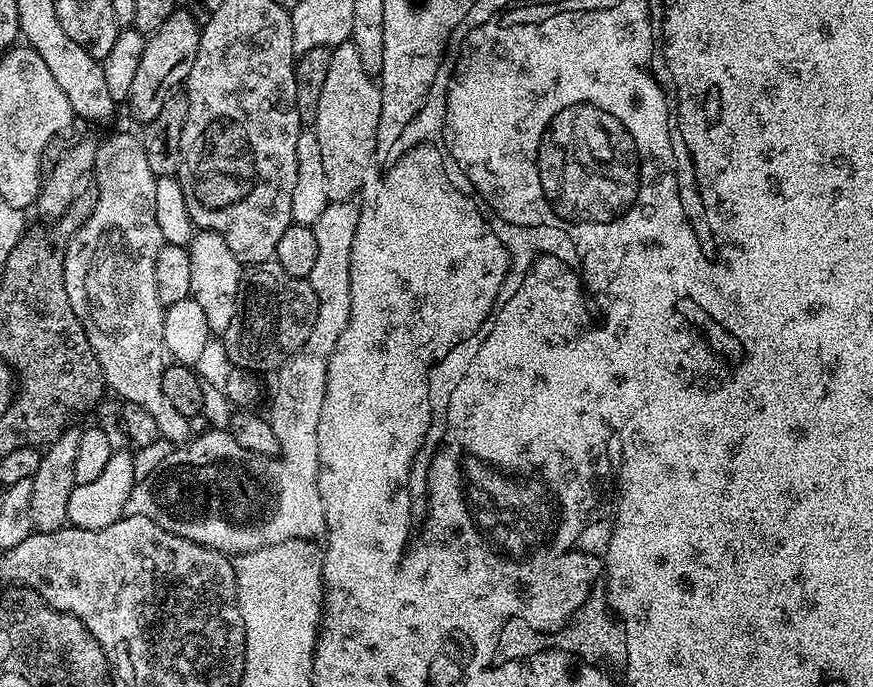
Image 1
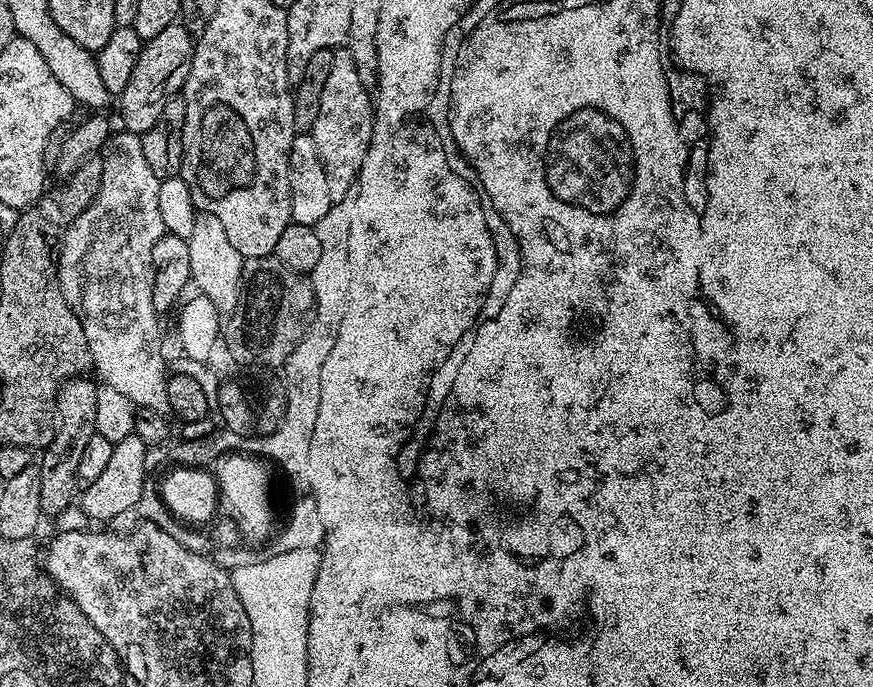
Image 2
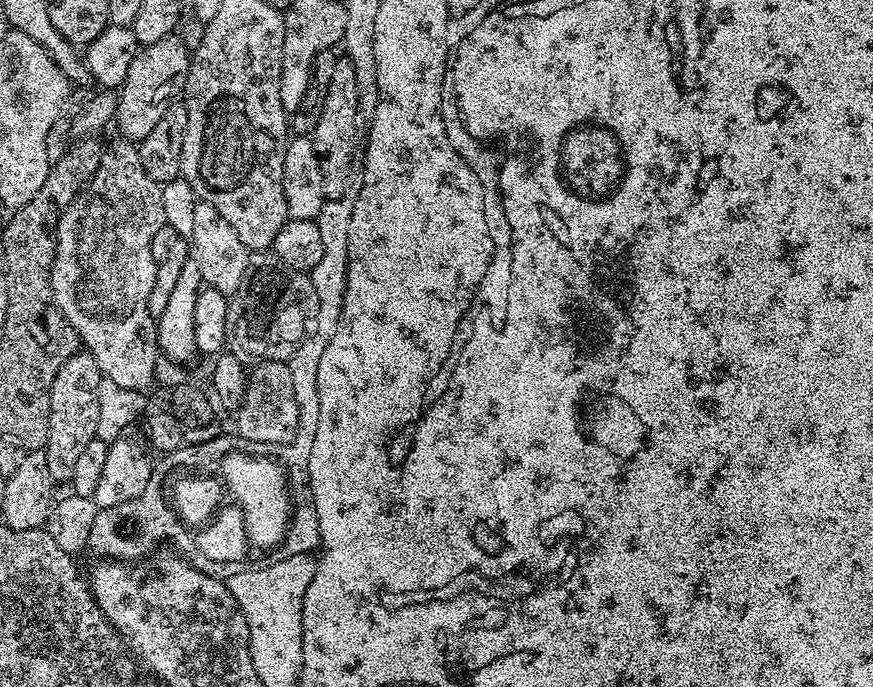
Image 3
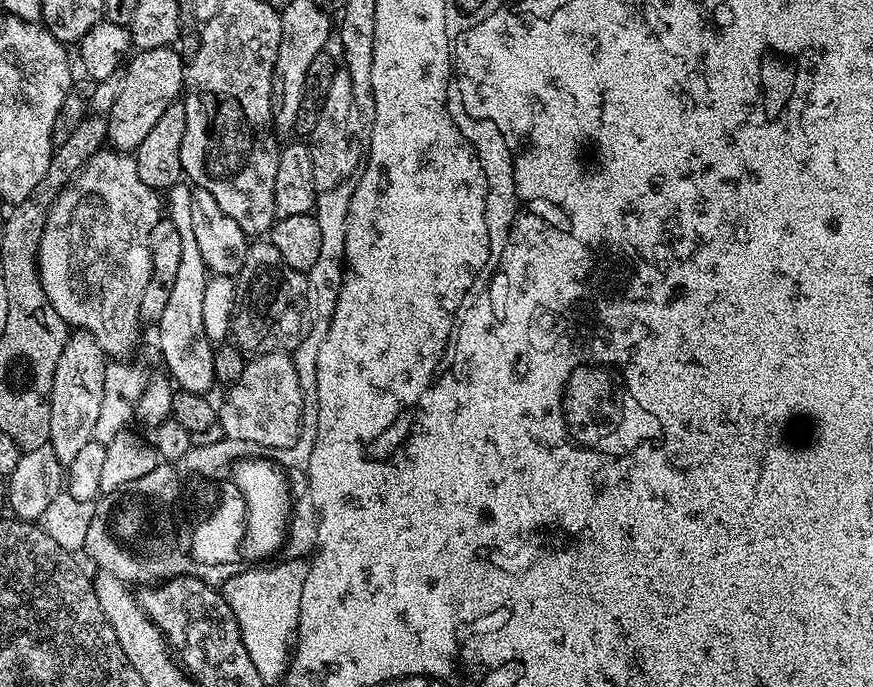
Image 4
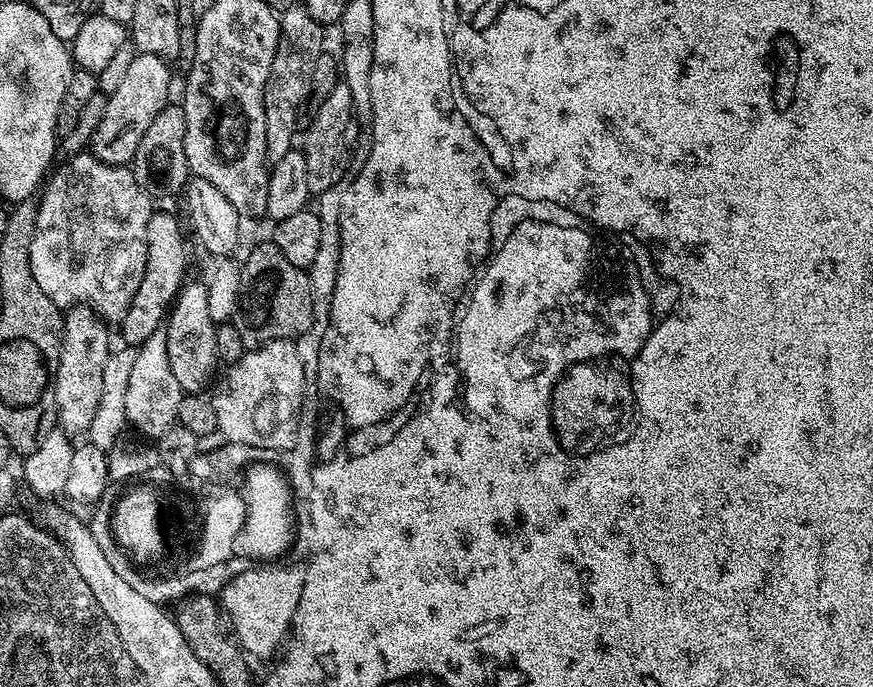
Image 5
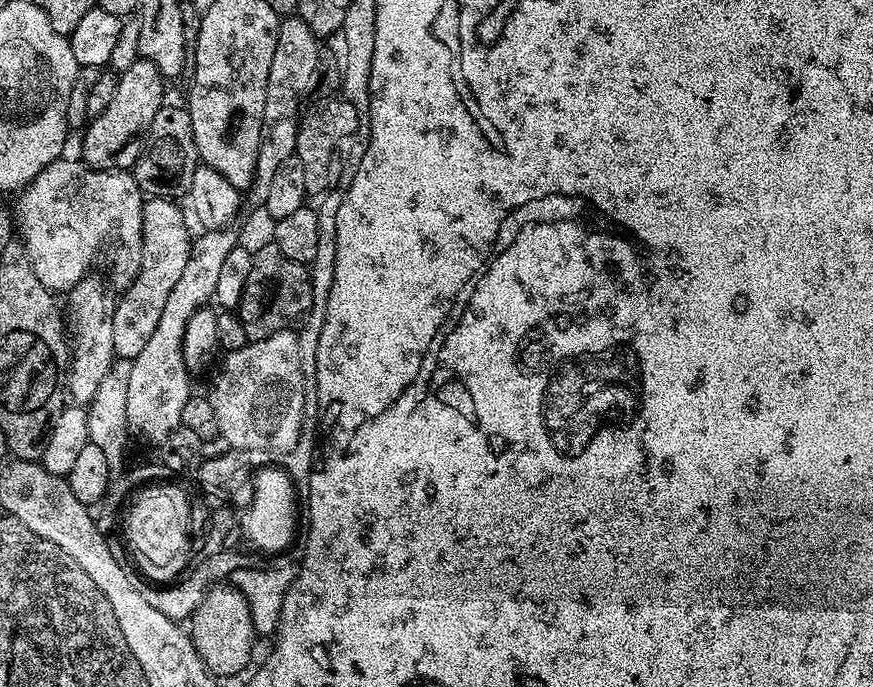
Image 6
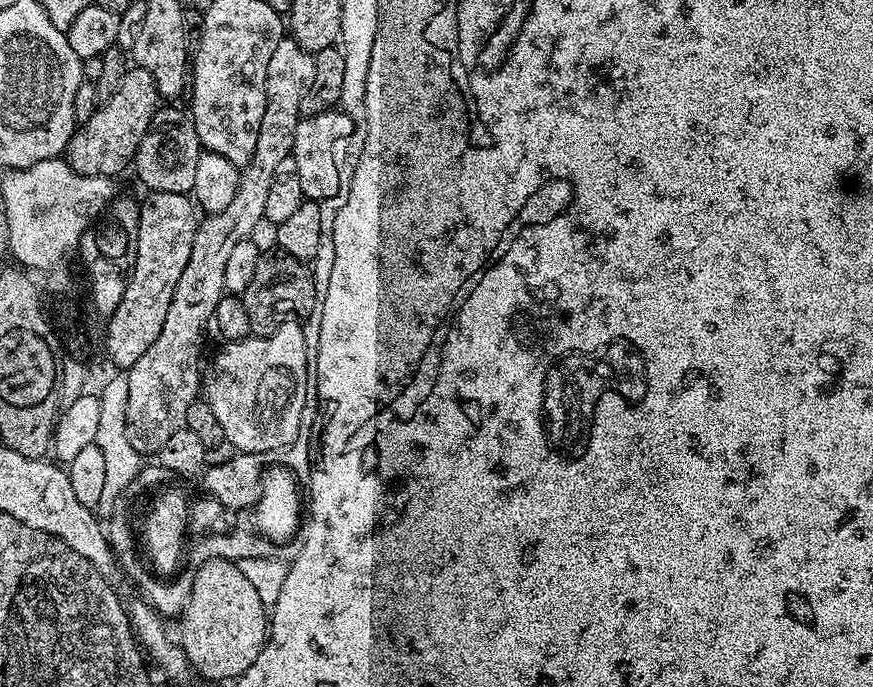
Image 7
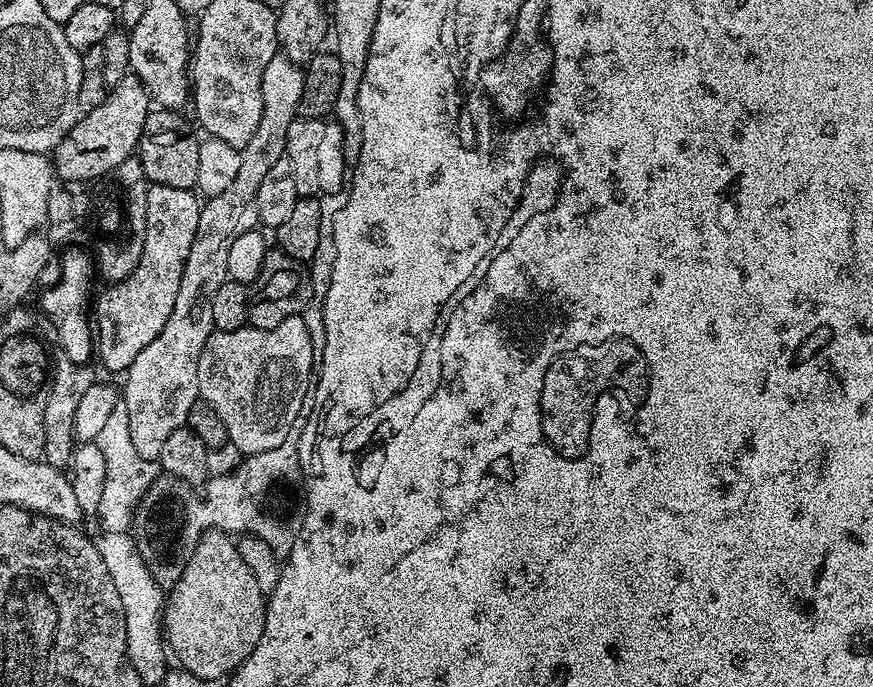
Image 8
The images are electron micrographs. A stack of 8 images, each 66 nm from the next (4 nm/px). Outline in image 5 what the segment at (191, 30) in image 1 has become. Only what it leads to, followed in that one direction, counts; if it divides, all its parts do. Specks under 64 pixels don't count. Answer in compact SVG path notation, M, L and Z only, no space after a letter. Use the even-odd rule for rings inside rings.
M137 54L134 62L126 69L126 78L118 90L108 96L106 114L102 122L98 122L98 130L94 130L94 138L90 145L93 156L107 164L131 165L134 154L138 150L138 142L142 142L142 134L158 118L158 114L170 103L168 91L172 88L172 72L168 69L169 61L158 54Z

